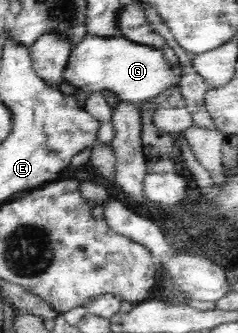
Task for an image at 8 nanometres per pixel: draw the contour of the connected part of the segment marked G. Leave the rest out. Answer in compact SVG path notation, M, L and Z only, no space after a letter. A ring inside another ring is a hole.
M87 34L78 46L71 51L70 58L67 61L66 70L63 72L63 78L76 90L82 90L89 94L107 94L118 97L120 100L127 101L133 105L147 102L155 98L158 94L166 91L173 86L178 85L181 73L173 69L172 65L166 61L160 49L140 45L138 43L125 39L124 36L118 36L114 39L102 36L91 36Z

